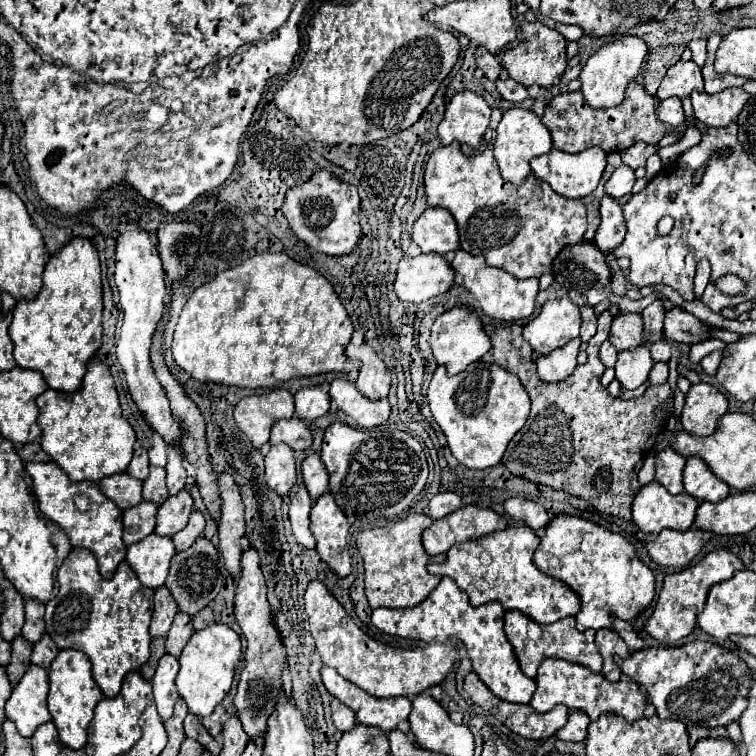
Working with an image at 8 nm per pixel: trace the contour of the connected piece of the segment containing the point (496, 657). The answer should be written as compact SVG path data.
M442 577L438 587L416 607L412 609L374 609L372 625L380 631L406 639L420 639L426 643L431 638L456 637L464 643L466 653L472 661L472 671L482 679L482 683L500 699L510 703L528 703L532 699L532 691L536 689L534 679L528 679L514 657L512 645L504 633L504 607L496 601L480 607L470 607L468 595L458 589L456 581L450 577Z

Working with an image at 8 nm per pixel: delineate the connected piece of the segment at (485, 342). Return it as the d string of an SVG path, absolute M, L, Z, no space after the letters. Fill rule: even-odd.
M454 305L434 321L430 347L438 365L446 365L448 375L456 375L462 373L472 361L482 359L490 351L490 337L486 335L484 323L480 321L478 313L470 305Z

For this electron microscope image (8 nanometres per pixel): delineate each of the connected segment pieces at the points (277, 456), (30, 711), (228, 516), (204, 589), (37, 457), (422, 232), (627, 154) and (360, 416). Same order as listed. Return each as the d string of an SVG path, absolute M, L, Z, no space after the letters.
M272 445L266 455L266 483L278 495L288 495L292 485L296 483L296 465L294 451L286 445Z
M32 665L14 687L12 697L6 701L6 717L16 723L22 737L32 737L42 723L50 721L50 713L46 709L48 689L46 671Z
M224 473L218 479L220 497L222 497L222 523L218 525L220 537L220 551L224 557L224 565L232 577L240 575L240 559L242 559L242 545L240 539L246 531L244 521L244 505L240 497L240 489L236 481Z
M200 537L200 539L196 539L196 543L188 551L176 553L172 557L172 563L170 563L170 573L168 573L168 579L166 579L166 587L170 589L172 597L176 599L180 611L188 613L190 617L194 613L198 613L200 609L212 605L212 601L216 599L216 595L222 587L218 549L206 537Z
M28 443L24 447L18 447L18 455L24 463L34 463L34 461L52 461L48 453L44 453L44 449L40 447L40 443Z
M428 207L412 227L412 241L422 253L440 253L458 249L458 229L450 211L442 207Z
M638 141L638 143L634 143L632 147L628 147L626 151L620 151L620 157L622 157L622 163L624 163L624 165L628 165L630 169L638 169L638 167L646 165L646 159L648 159L650 155L654 155L656 151L658 151L658 145Z
M334 379L330 385L330 397L360 429L372 429L382 425L390 417L390 401L388 399L368 399L358 391L352 381Z

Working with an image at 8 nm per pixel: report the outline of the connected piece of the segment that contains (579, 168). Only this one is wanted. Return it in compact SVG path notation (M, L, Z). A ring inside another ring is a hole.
M592 147L592 149L582 151L582 153L576 153L576 155L564 153L560 149L550 149L546 155L534 157L530 161L530 167L532 167L534 175L538 179L550 183L550 187L558 195L568 197L568 199L582 199L582 197L590 195L598 187L598 181L602 177L604 167L606 167L606 153L600 147Z

